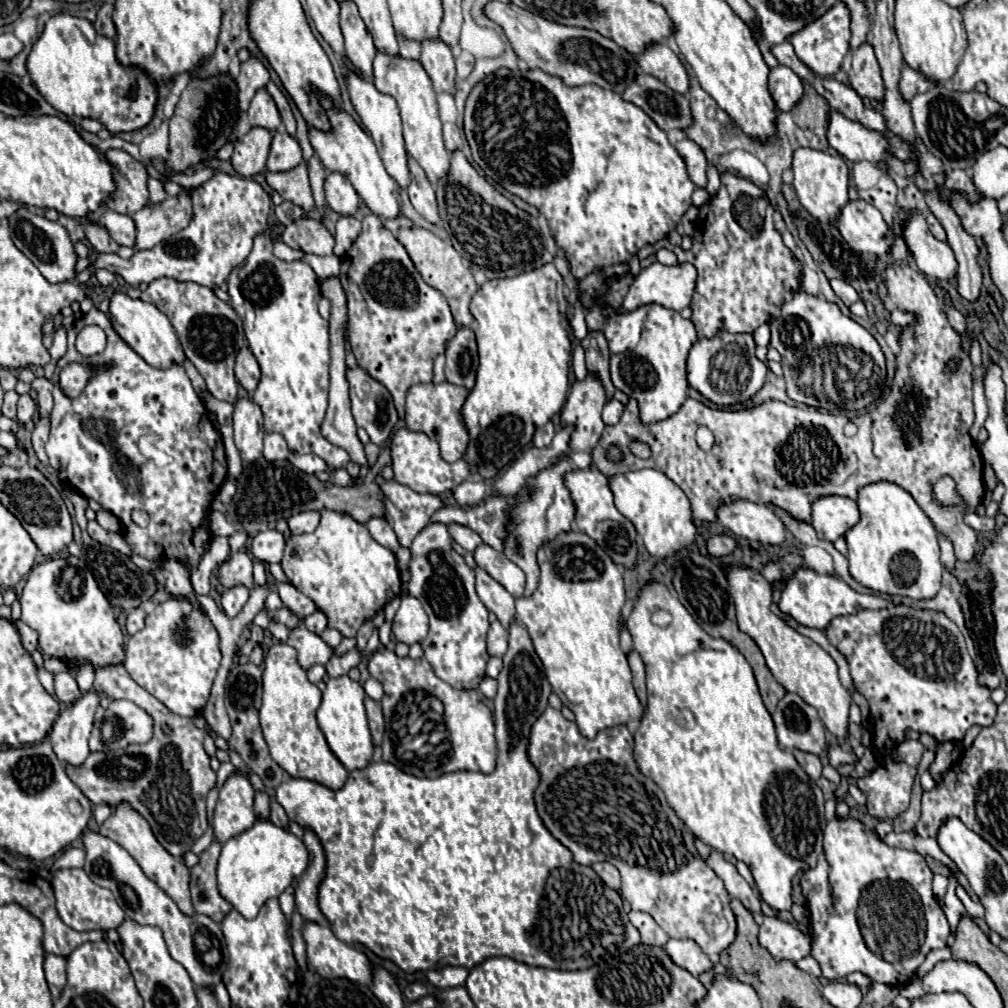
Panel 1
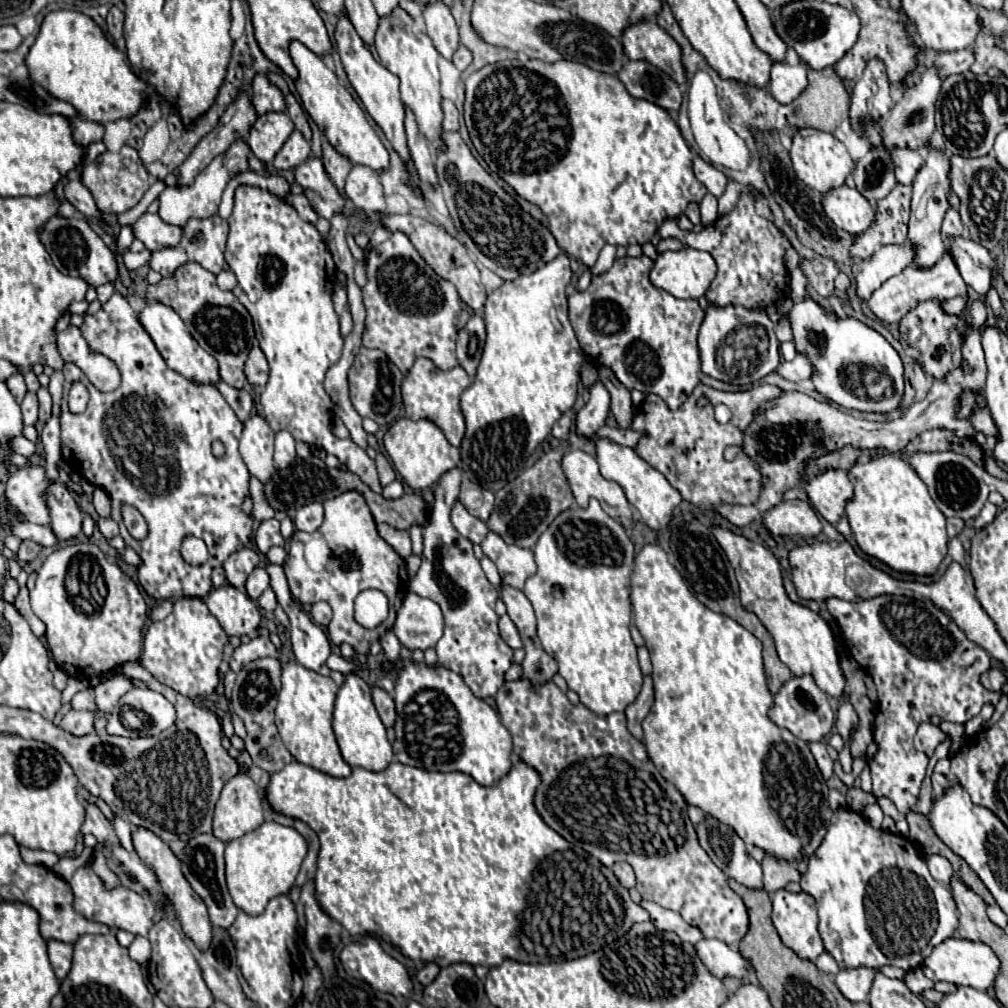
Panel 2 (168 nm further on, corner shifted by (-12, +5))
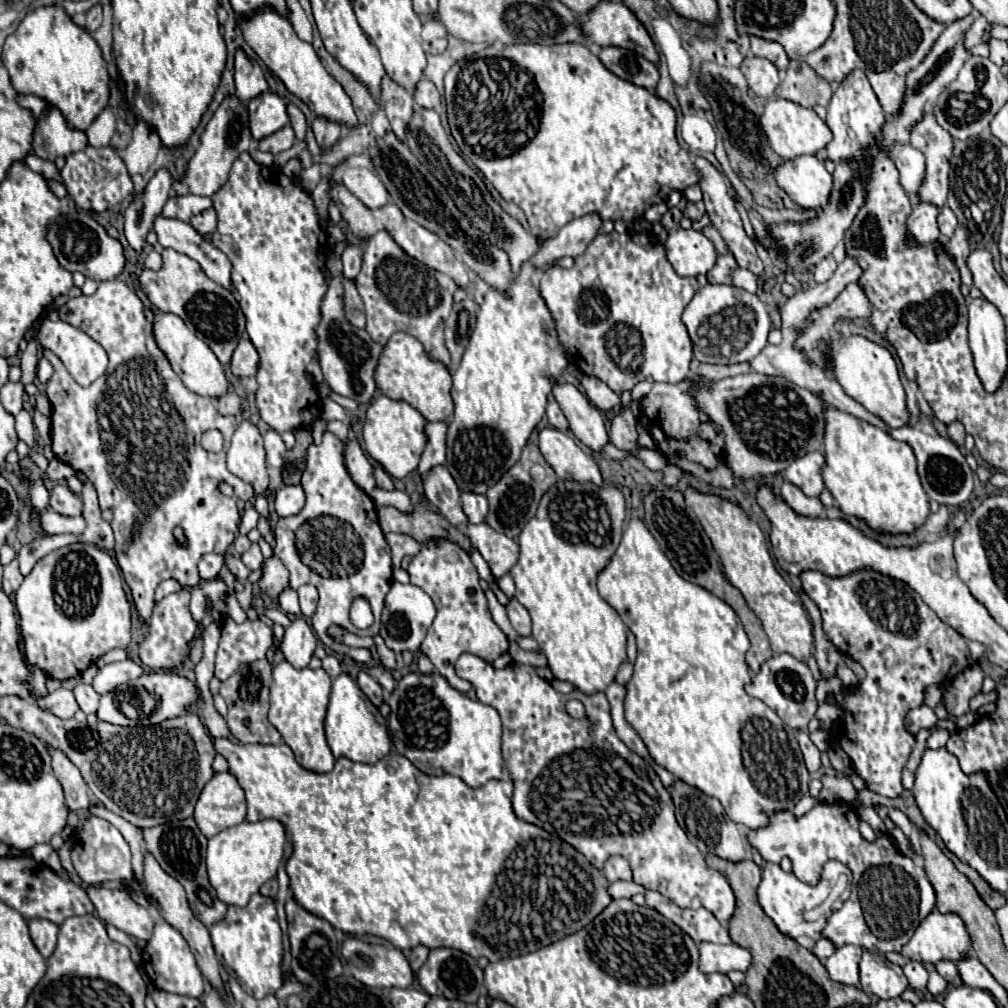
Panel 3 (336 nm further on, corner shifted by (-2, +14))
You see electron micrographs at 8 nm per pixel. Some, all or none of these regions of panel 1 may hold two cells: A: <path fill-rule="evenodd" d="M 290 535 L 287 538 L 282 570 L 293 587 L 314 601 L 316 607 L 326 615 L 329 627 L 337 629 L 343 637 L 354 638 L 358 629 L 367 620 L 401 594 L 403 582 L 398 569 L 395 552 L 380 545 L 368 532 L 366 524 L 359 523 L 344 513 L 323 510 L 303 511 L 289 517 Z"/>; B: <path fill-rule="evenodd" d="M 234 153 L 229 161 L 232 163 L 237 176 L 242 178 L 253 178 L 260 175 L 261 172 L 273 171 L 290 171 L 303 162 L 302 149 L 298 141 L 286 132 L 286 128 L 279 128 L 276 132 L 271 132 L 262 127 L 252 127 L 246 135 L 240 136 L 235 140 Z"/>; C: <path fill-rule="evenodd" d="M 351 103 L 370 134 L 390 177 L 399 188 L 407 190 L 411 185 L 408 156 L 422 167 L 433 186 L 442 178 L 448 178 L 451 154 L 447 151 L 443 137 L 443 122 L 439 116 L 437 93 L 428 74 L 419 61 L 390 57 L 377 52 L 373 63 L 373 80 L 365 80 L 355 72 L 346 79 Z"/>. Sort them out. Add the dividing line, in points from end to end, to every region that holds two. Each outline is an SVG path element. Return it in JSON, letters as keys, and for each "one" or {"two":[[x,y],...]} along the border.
{"A":{"two":[[320,512],[319,522],[311,532],[290,535]]},"B":{"two":[[273,132],[266,158],[265,167],[267,169]]},"C":{"two":[[373,80],[378,90],[389,94],[395,101],[404,146],[409,155]]}}

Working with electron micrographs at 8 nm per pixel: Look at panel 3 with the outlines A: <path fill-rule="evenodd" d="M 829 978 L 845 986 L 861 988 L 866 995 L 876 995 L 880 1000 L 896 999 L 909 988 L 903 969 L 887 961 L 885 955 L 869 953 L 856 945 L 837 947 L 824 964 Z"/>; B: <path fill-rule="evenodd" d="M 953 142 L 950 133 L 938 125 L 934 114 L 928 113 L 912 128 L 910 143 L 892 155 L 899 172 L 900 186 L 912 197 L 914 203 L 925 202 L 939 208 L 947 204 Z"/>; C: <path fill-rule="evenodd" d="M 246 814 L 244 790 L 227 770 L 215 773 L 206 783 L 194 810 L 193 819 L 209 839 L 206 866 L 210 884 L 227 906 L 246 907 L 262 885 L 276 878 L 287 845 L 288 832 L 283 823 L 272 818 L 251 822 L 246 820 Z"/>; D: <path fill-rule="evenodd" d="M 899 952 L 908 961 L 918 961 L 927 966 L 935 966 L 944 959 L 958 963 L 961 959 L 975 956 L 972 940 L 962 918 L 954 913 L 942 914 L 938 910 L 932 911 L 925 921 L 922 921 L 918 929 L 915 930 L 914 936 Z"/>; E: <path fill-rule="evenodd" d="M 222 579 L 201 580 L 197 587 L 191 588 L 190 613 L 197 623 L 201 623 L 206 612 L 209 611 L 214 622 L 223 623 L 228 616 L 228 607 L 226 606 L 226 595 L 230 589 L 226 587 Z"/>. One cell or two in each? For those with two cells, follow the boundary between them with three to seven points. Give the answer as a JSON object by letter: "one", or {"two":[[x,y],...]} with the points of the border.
{"A":{"two":[[863,950],[858,962],[858,980],[861,987]]},"B":{"two":[[908,144],[916,148],[924,158],[923,179],[917,190],[910,195]]},"C":{"two":[[245,820],[220,830],[209,839]]},"D":"one","E":"one"}

